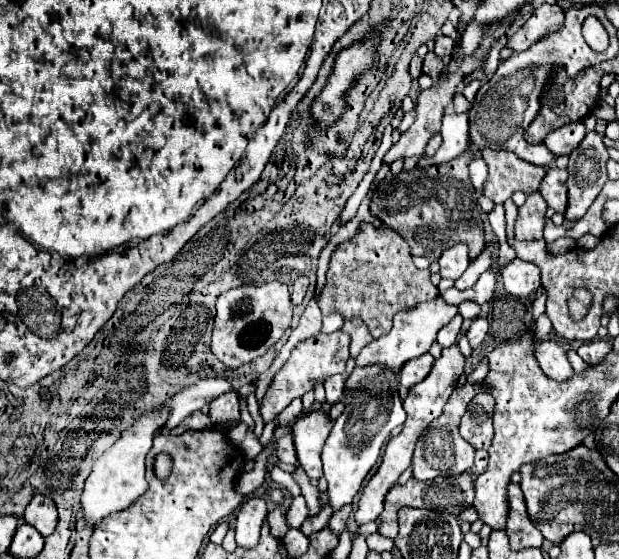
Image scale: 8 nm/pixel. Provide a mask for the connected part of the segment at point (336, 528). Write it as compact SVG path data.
M345 505L341 511L335 513L335 517L331 517L331 521L329 521L329 529L331 529L337 537L341 537L341 533L345 531L345 527L347 527L347 519L349 519L349 513L351 513L351 507Z

